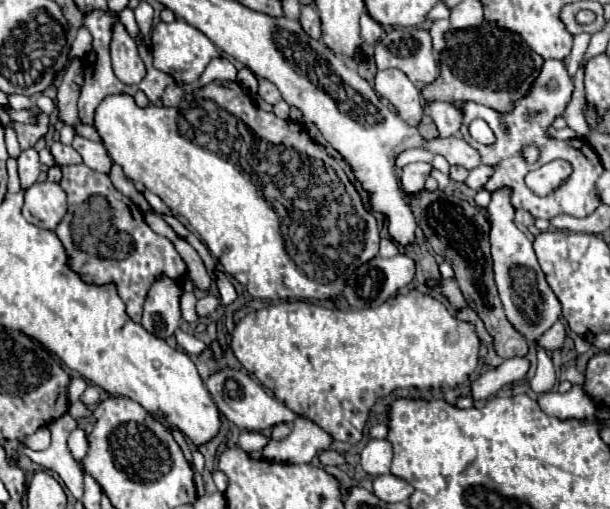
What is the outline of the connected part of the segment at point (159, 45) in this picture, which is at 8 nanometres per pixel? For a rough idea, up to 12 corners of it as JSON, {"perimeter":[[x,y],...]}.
{"perimeter":[[180,18],[152,30],[154,68],[194,84],[218,48]]}

